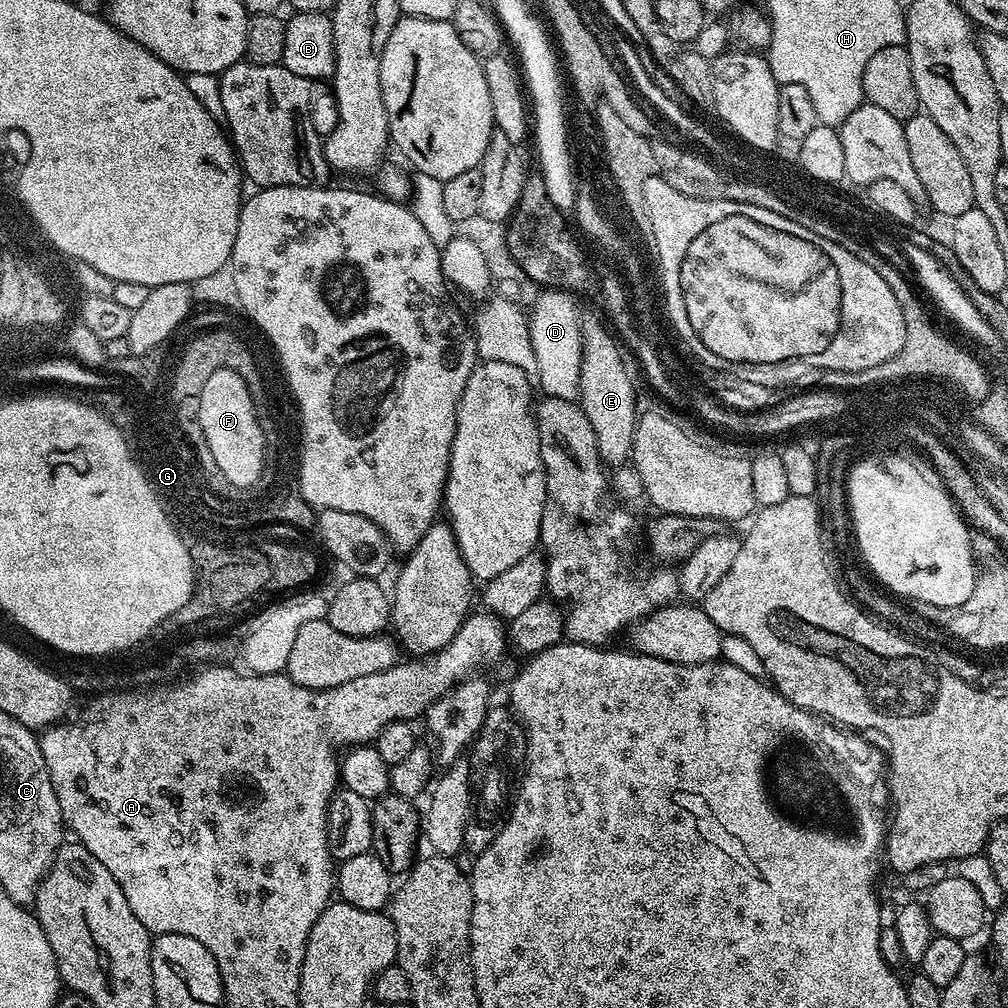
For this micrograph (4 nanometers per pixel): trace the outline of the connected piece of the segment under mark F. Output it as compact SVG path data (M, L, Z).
M222 368L210 374L202 389L200 407L195 414L202 418L202 434L208 435L210 451L216 452L218 467L224 468L224 476L235 484L252 484L256 472L260 472L260 428L252 420L251 392L240 392L246 387L234 370Z

